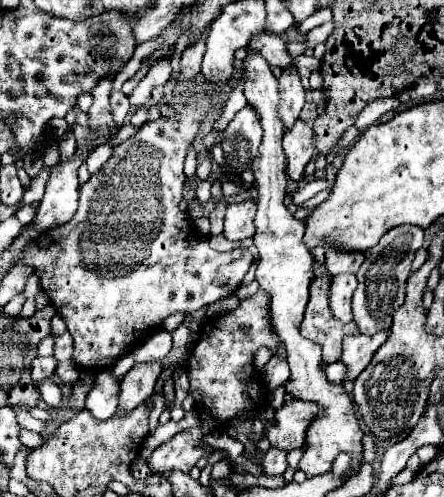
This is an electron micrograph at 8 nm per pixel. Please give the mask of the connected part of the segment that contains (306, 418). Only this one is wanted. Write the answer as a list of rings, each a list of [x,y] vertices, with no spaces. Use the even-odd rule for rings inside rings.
[[[294,399],[292,403],[276,409],[274,421],[266,425],[266,435],[272,447],[284,451],[302,447],[306,441],[306,431],[318,417],[318,413],[322,413],[322,407],[318,407],[318,403],[302,399]]]

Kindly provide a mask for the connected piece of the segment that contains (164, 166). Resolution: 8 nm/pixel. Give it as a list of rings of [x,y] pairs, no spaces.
[[[212,91],[190,93],[188,99],[186,99],[186,103],[182,103],[180,107],[174,109],[174,115],[172,115],[172,117],[160,117],[160,119],[156,119],[156,121],[144,123],[144,125],[138,129],[136,135],[132,135],[132,137],[126,139],[124,143],[116,145],[114,151],[112,151],[112,157],[108,159],[108,163],[102,165],[102,171],[98,171],[98,175],[92,175],[92,177],[80,187],[80,207],[78,207],[76,215],[74,215],[68,223],[46,231],[46,235],[40,237],[40,247],[38,247],[38,243],[32,243],[32,245],[30,245],[30,251],[26,251],[26,255],[22,257],[22,263],[34,267],[36,275],[40,277],[42,289],[44,289],[44,291],[48,293],[48,297],[50,297],[50,303],[56,307],[56,311],[58,311],[60,317],[64,319],[64,323],[66,323],[66,327],[68,327],[68,331],[70,331],[70,335],[72,335],[72,339],[74,339],[74,361],[76,361],[76,365],[82,367],[82,369],[94,369],[94,371],[98,371],[98,369],[110,369],[116,359],[120,359],[122,355],[126,355],[126,353],[132,349],[132,347],[128,347],[128,345],[138,343],[138,341],[148,333],[148,329],[150,329],[152,325],[164,321],[168,315],[172,315],[172,313],[176,313],[176,311],[194,313],[196,309],[200,309],[200,307],[204,307],[204,305],[210,305],[210,303],[214,303],[214,301],[218,301],[218,299],[224,299],[224,297],[232,295],[232,293],[240,287],[244,275],[248,273],[248,269],[250,269],[250,265],[252,265],[252,261],[254,261],[254,257],[252,257],[252,253],[250,253],[248,249],[234,249],[234,251],[228,251],[228,253],[220,253],[220,251],[210,249],[210,245],[208,245],[206,239],[196,239],[196,243],[190,247],[190,245],[188,245],[188,239],[194,235],[194,225],[190,223],[190,219],[186,217],[186,213],[180,213],[180,209],[178,209],[178,203],[180,203],[180,199],[182,199],[182,185],[184,185],[184,171],[182,171],[182,169],[184,169],[184,159],[186,159],[186,153],[188,153],[194,137],[196,137],[198,131],[200,131],[202,121],[210,115],[212,105],[214,105],[212,101],[214,101],[216,95],[218,95],[218,93],[212,93]]]

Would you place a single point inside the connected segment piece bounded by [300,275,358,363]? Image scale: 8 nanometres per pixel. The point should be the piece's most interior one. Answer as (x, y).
(319, 325)

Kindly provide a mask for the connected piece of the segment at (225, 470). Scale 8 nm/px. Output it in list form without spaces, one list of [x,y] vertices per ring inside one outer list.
[[[226,460],[219,461],[212,466],[210,481],[215,479],[223,479],[229,476],[231,465],[228,465]]]

